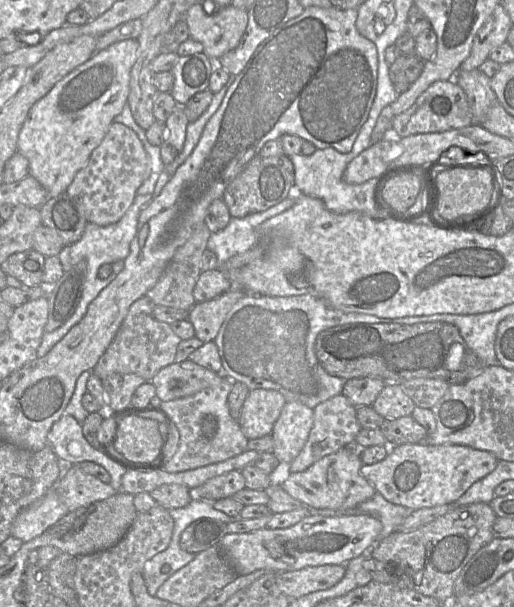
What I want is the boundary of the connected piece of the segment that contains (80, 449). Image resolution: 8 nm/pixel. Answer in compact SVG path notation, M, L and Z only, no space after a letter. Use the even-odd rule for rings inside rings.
M63 414L48 432L48 444L63 465L75 465L84 461L101 465L111 476L111 486L117 492L123 492L122 477L126 470L106 457L102 450L97 450L88 443L81 424L73 416Z

